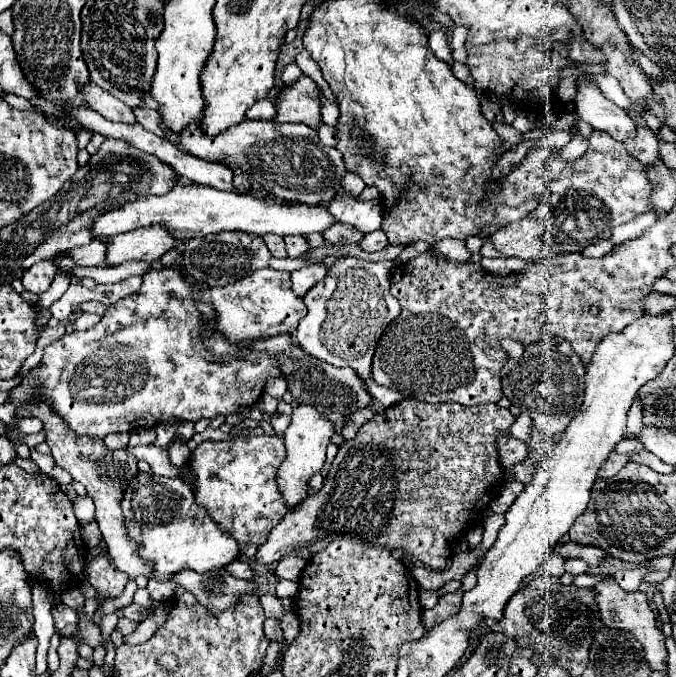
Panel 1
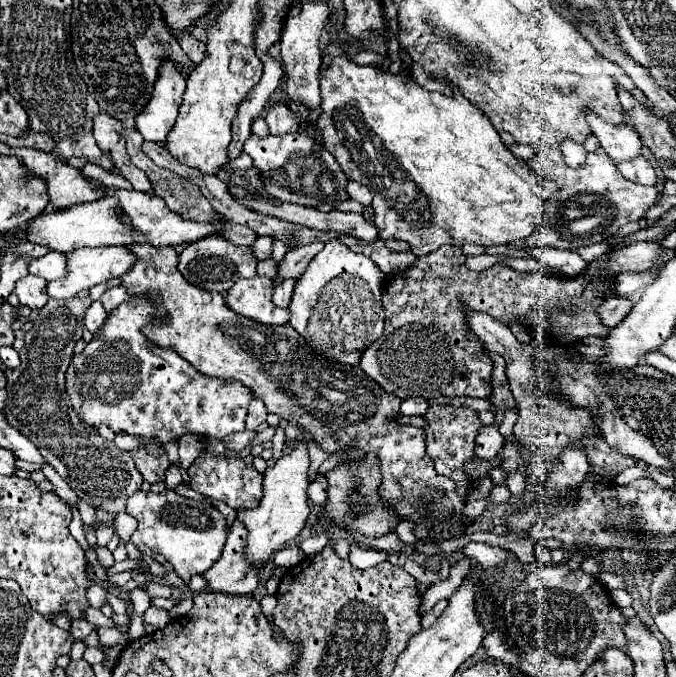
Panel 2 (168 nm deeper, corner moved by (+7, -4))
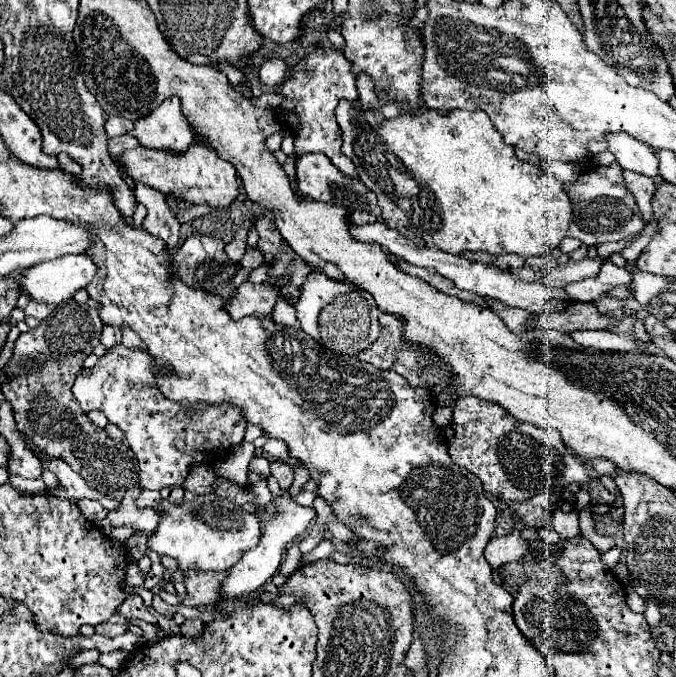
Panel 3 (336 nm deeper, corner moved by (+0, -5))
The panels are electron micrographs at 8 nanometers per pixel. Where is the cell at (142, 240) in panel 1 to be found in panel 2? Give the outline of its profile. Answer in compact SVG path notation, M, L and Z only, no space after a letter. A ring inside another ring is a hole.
M88 247L88 249L74 249L68 253L68 277L64 281L52 281L48 283L48 295L62 299L62 297L74 297L82 289L90 289L98 283L104 283L112 277L120 277L132 269L136 263L136 255L128 247Z

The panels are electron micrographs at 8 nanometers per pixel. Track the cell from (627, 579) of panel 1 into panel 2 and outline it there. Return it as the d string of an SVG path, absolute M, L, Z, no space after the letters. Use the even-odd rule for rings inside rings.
M614 589L614 591L610 591L610 597L612 597L612 601L614 601L618 607L630 607L630 605L632 605L632 595L630 595L628 591Z

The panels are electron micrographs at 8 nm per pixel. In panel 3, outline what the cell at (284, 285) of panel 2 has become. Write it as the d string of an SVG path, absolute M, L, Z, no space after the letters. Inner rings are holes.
M279 298L271 312L271 320L279 326L297 326L295 308L291 306L291 302L283 302L283 298Z

